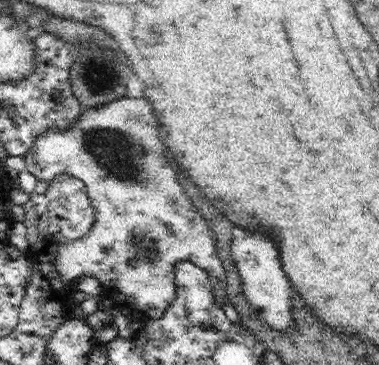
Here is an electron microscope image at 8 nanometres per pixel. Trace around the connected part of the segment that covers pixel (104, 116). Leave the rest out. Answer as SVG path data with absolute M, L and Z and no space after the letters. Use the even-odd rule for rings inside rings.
M124 96L104 106L84 110L66 132L56 128L46 130L23 156L26 170L38 181L49 184L58 174L68 173L85 184L95 210L94 224L86 236L68 244L58 244L56 269L60 279L66 283L82 274L98 278L104 288L100 296L112 297L114 306L130 320L158 320L166 312L177 295L174 267L178 261L190 261L204 269L210 277L214 301L220 307L224 303L228 304L227 276L223 260L217 251L215 232L188 198L183 184L178 180L177 172L163 156L166 146L160 140L158 128L153 106L146 97ZM142 239L152 243L146 256L139 254L139 242Z

